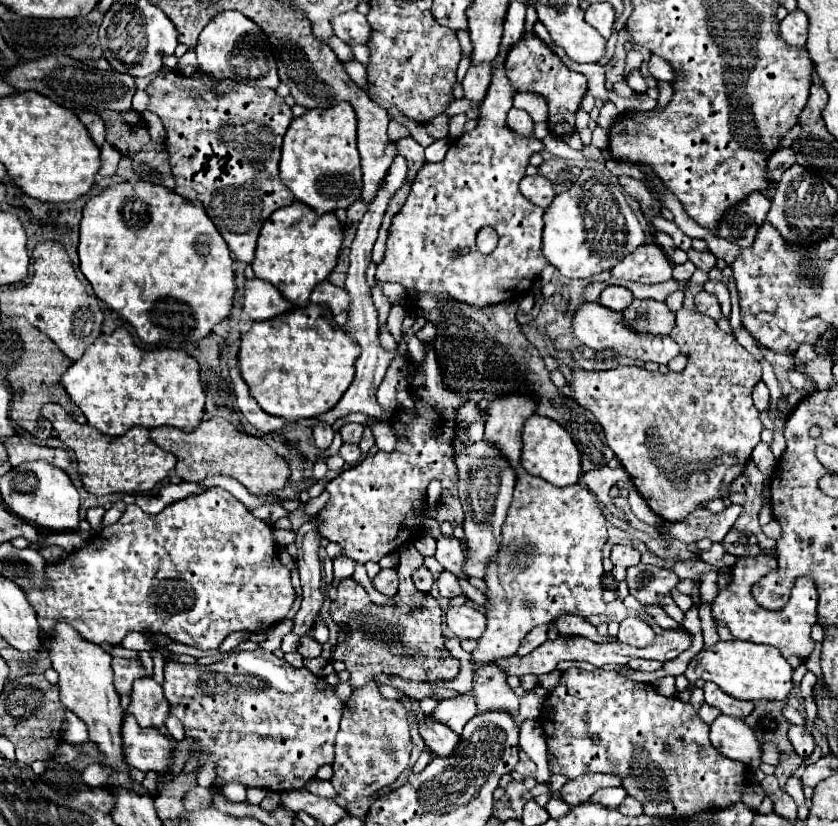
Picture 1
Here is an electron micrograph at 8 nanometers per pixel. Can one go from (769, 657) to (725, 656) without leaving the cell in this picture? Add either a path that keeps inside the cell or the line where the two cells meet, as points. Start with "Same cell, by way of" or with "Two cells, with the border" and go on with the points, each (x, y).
Same cell, by way of (747, 658)

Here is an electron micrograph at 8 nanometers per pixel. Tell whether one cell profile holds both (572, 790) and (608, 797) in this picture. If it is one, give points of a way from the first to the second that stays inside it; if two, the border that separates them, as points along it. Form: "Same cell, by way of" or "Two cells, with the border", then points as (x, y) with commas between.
Two cells, with the border (589, 801), (589, 799), (596, 792), (599, 792), (602, 788), (622, 787)

